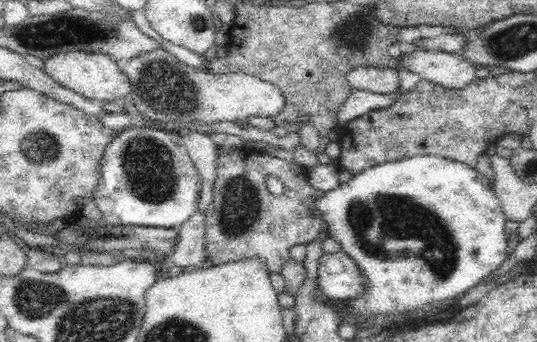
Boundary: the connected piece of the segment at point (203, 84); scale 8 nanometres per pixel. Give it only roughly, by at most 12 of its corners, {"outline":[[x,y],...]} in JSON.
{"outline":[[164,48],[124,67],[142,119],[212,126],[275,118],[286,97]]}

